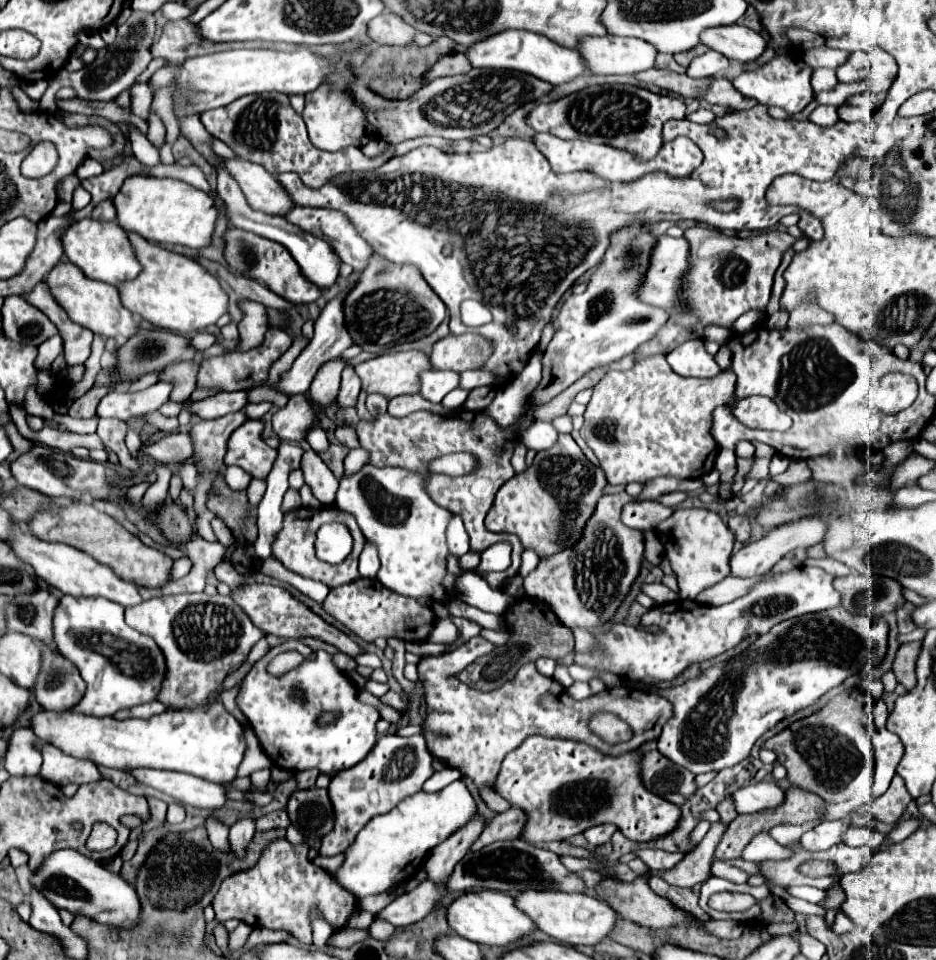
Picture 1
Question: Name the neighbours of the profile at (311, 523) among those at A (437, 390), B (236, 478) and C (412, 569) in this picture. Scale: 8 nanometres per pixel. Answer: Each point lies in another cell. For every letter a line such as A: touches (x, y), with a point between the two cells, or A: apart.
A: apart
B: apart
C: touches (355, 521)

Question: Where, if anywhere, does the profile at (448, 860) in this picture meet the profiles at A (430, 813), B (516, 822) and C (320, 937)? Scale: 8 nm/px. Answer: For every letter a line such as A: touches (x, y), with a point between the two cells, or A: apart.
A: touches (447, 836)
B: touches (478, 836)
C: apart

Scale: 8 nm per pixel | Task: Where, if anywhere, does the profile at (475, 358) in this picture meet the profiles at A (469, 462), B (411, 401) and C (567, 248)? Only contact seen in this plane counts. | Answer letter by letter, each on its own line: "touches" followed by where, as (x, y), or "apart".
A: apart
B: apart
C: touches (482, 336)

